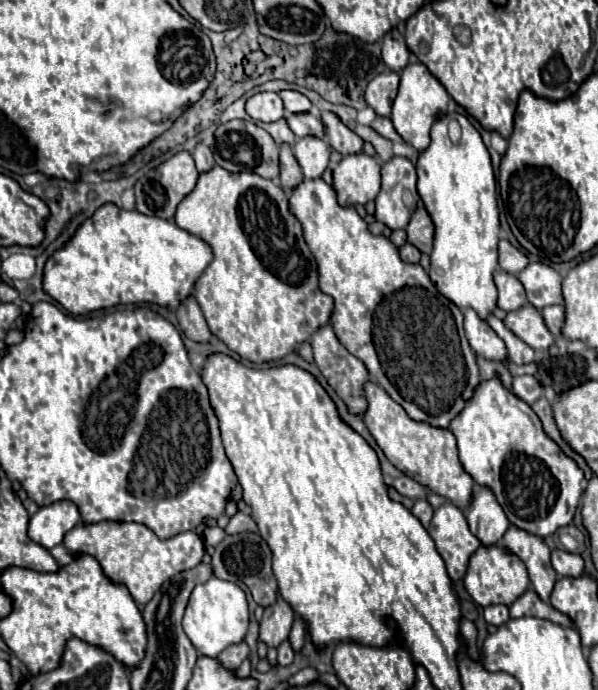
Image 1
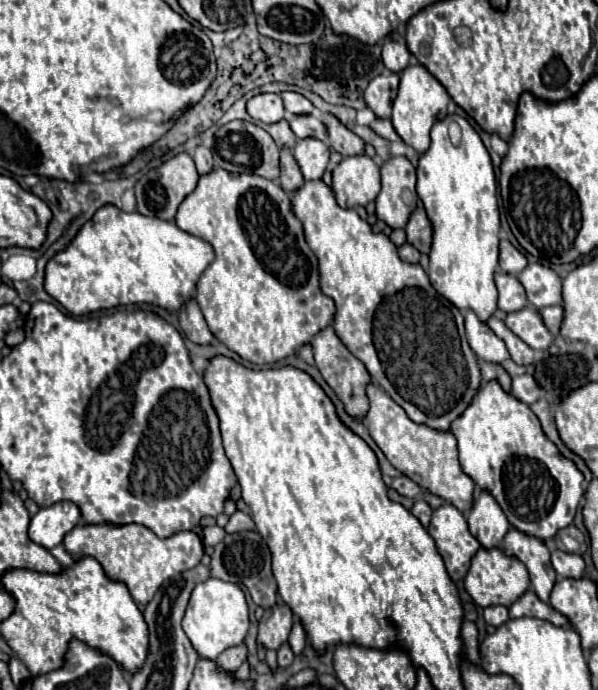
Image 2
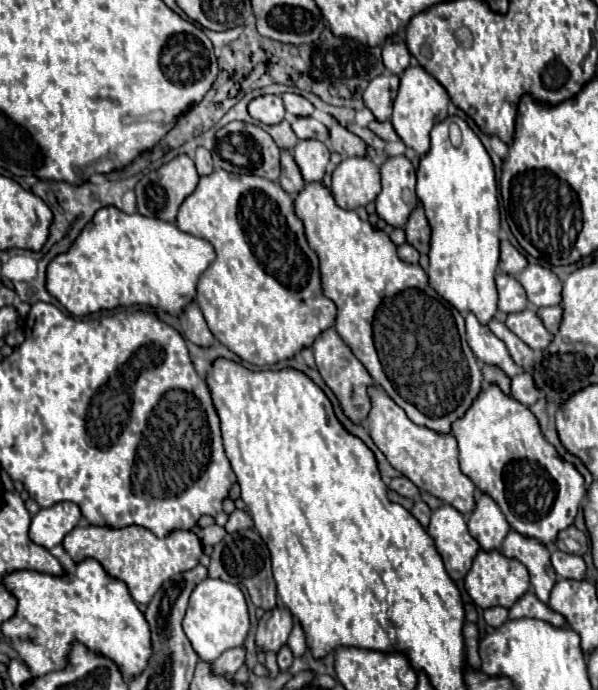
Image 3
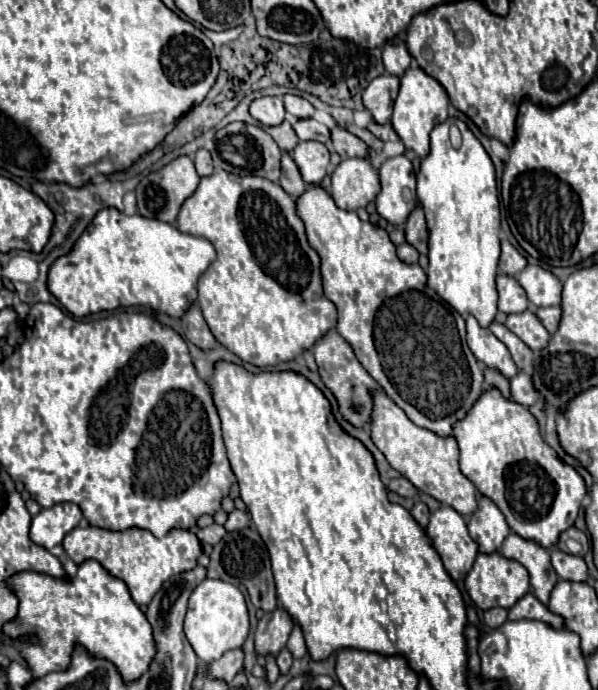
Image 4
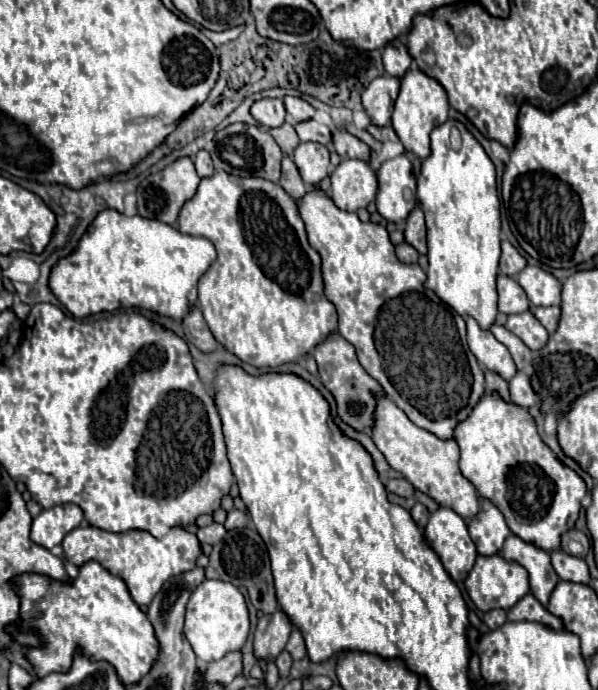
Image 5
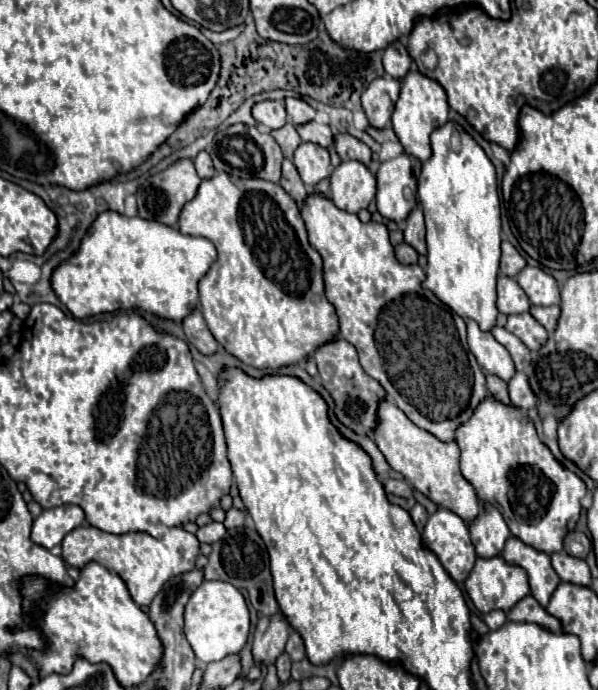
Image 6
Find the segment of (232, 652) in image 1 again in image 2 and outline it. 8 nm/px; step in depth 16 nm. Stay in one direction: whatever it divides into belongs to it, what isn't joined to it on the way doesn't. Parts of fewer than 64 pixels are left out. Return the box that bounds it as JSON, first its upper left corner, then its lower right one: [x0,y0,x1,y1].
[216,644,248,672]

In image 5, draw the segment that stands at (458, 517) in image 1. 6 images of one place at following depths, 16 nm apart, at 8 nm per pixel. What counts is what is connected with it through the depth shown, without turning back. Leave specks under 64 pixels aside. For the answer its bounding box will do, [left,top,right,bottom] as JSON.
[424,506,478,582]

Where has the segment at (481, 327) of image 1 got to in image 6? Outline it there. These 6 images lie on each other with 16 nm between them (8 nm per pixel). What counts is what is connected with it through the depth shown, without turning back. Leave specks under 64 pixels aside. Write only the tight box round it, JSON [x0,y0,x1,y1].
[466,320,516,382]

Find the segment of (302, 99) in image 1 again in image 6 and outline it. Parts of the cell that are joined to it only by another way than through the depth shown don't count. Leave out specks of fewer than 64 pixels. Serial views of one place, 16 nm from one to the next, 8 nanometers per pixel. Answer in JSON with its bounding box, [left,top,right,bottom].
[284,98,316,124]

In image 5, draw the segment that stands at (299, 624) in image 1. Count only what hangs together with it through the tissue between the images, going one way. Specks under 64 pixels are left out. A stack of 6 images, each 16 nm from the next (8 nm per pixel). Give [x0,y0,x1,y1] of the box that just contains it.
[286,628,306,660]

